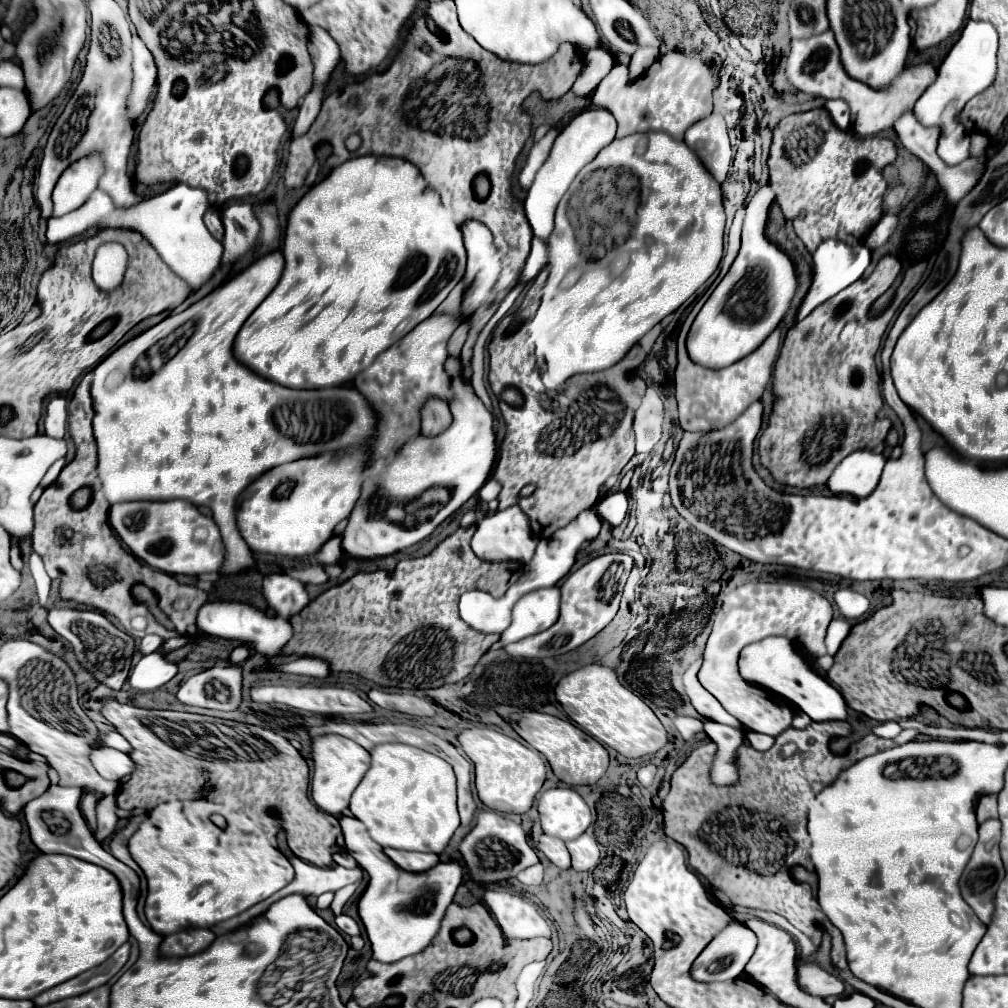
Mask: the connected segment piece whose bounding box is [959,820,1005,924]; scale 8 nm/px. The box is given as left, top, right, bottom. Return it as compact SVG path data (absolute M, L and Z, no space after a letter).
M985 820L981 826L979 826L979 840L977 840L977 846L961 874L961 880L959 880L959 888L961 888L961 896L965 898L965 902L973 908L973 912L977 914L977 918L983 922L983 924L989 924L991 922L991 916L993 916L993 898L995 898L995 890L999 886L999 882L1003 880L1005 876L1005 868L1003 868L1003 862L1001 862L1001 856L999 856L999 840L1001 840L1001 822L999 820Z

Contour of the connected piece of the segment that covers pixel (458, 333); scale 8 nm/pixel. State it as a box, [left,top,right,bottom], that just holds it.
[449,322,469,356]

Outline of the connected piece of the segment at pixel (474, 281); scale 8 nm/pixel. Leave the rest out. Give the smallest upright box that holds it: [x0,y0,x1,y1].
[461,220,507,316]

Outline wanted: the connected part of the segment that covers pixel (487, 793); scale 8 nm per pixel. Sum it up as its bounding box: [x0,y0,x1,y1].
[457,728,545,814]

